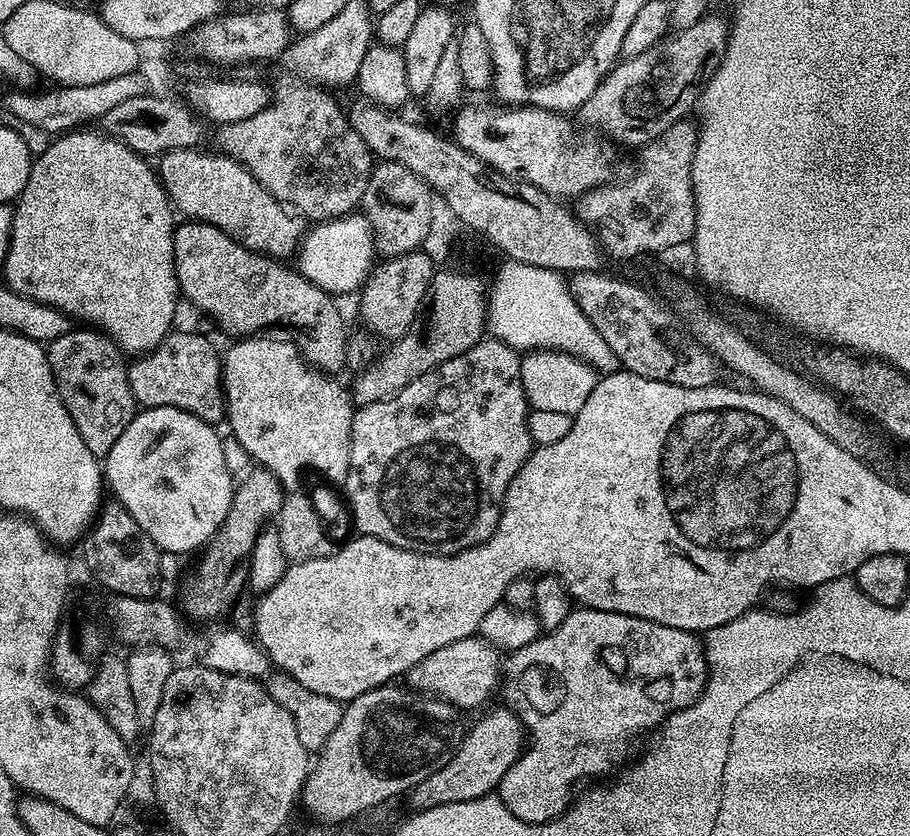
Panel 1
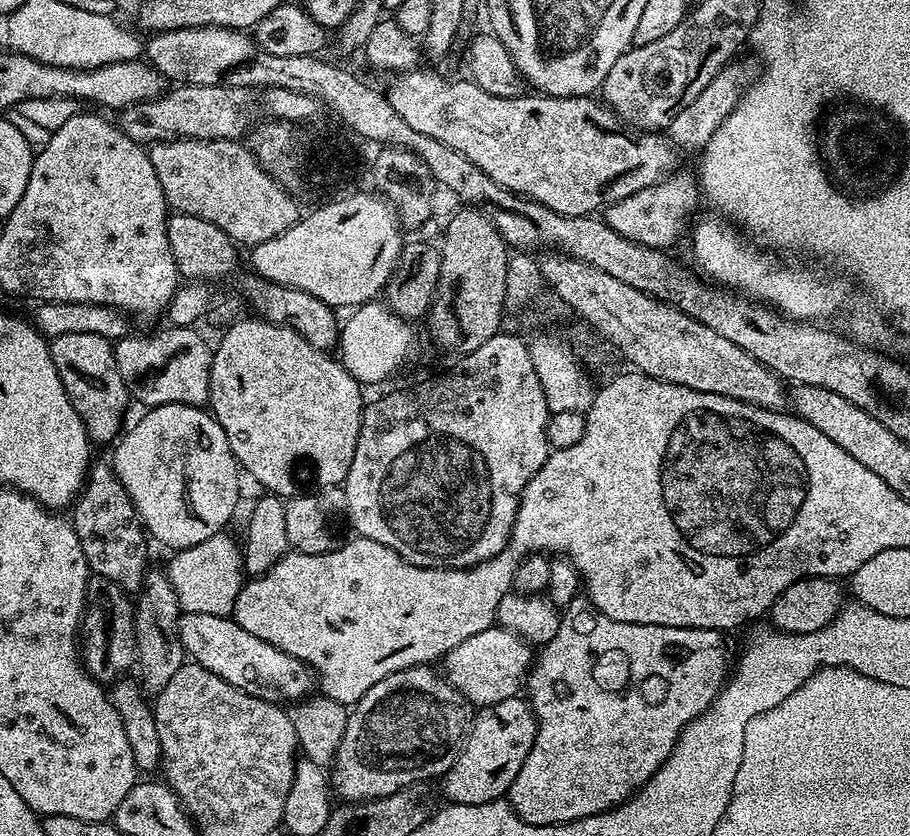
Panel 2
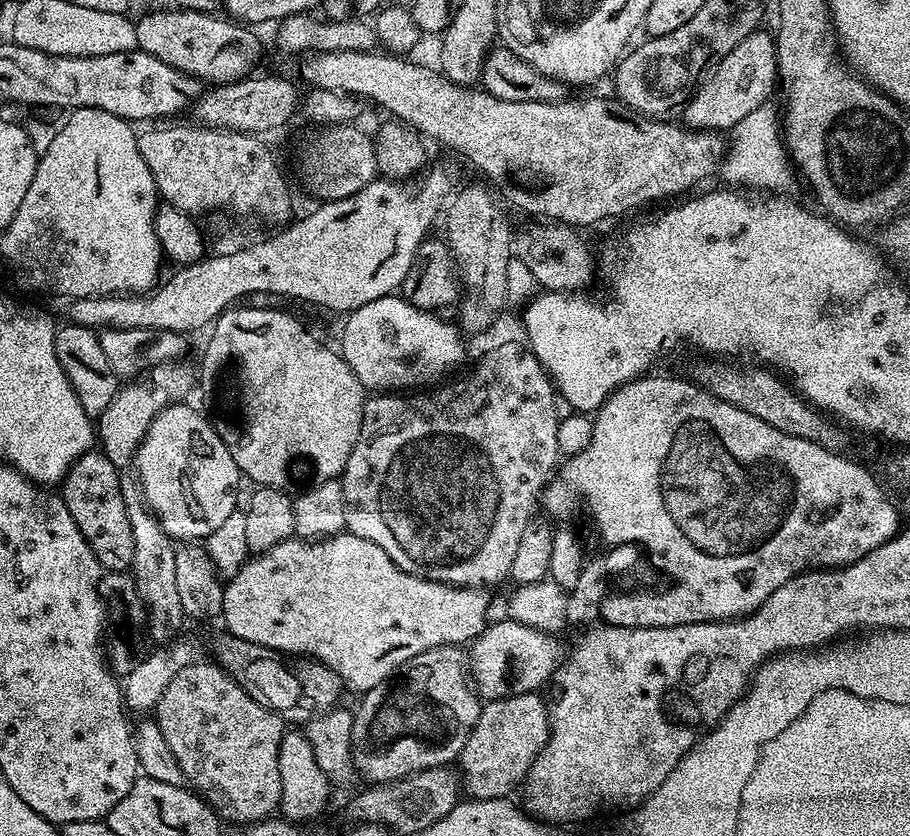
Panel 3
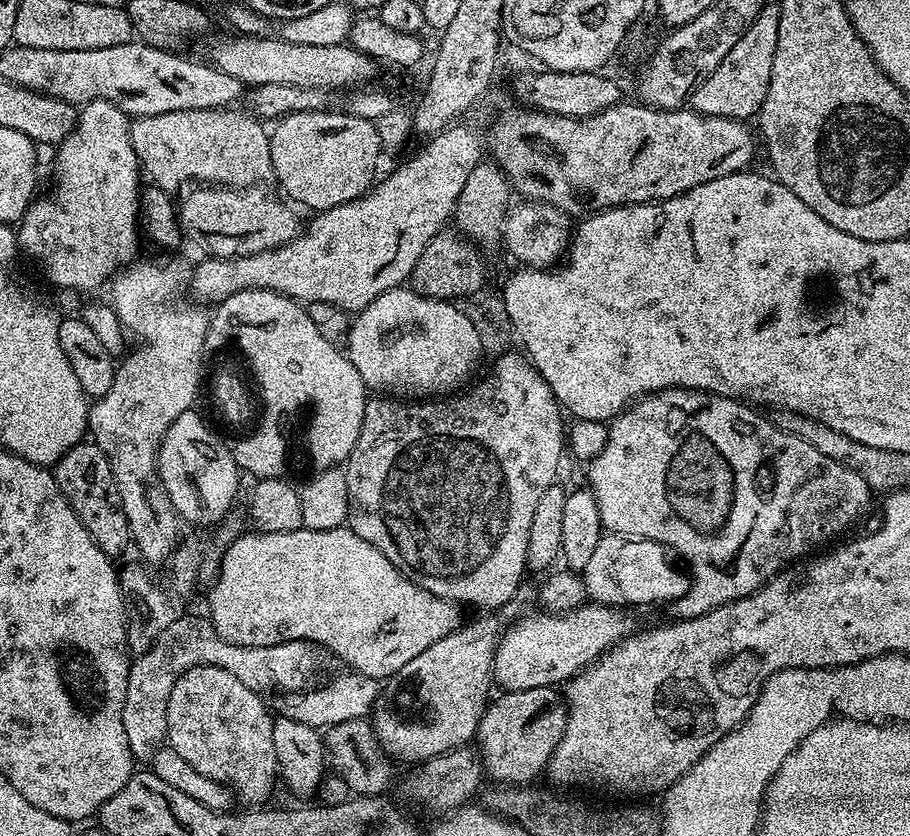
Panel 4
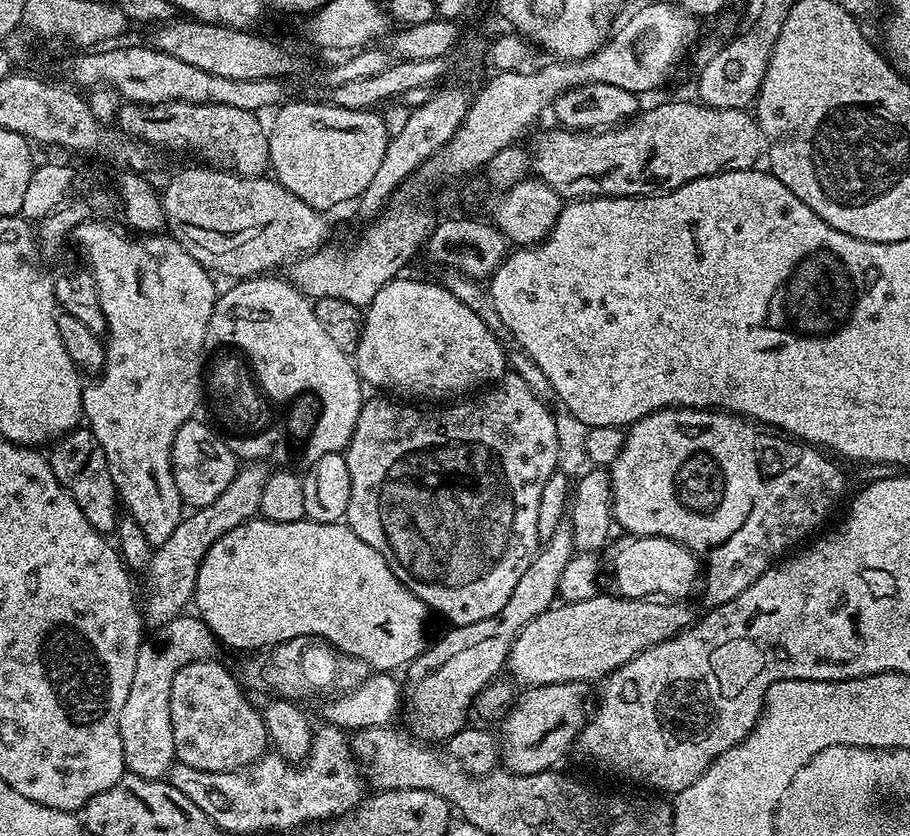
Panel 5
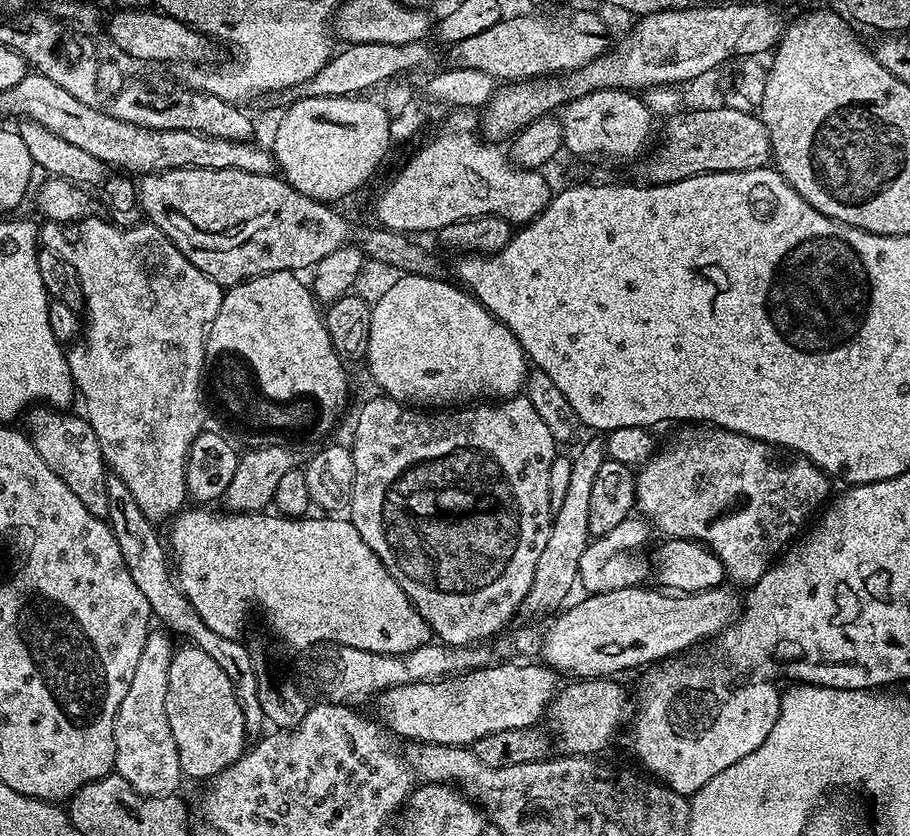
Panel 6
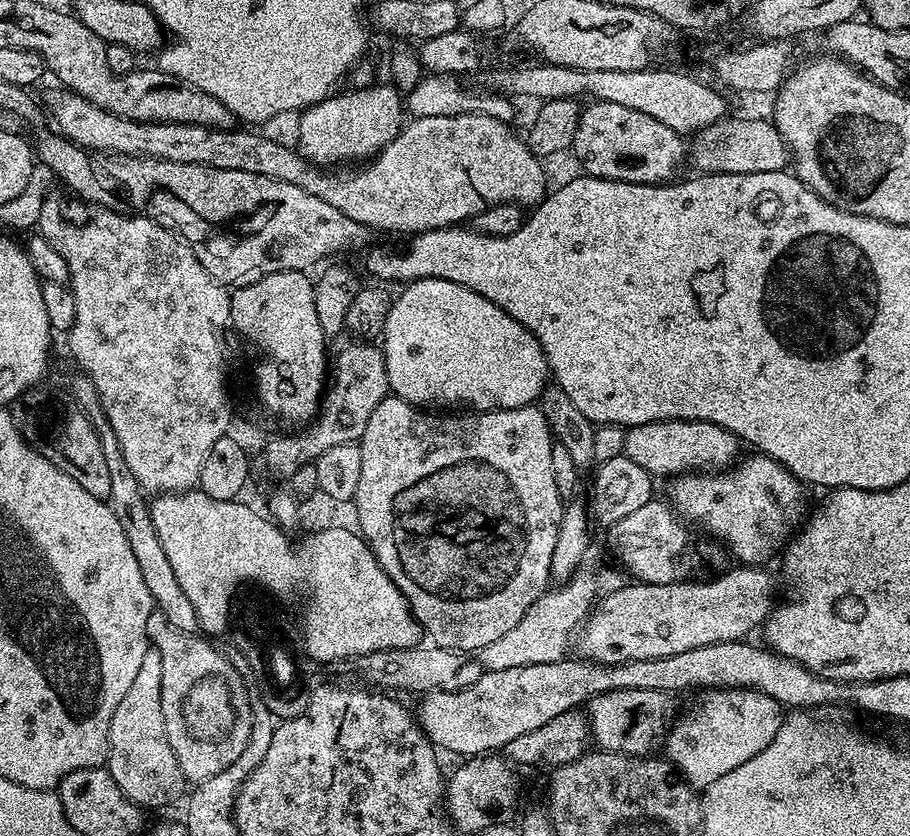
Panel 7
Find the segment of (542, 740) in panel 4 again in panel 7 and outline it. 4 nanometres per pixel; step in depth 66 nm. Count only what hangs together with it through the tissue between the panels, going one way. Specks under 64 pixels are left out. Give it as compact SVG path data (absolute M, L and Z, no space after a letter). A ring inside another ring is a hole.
M610 690L593 697L586 704L586 715L591 735L597 749L605 752L622 752L626 756L648 756L651 748L661 743L670 724L668 711L672 708L673 697L658 690Z

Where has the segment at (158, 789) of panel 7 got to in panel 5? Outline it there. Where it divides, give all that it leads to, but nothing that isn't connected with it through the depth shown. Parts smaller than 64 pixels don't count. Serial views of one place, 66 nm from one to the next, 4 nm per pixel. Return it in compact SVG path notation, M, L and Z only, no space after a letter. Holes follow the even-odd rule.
M196 614L176 616L151 635L138 650L134 682L130 682L130 694L126 694L126 702L122 705L120 733L125 769L138 778L164 780L172 765L177 763L174 726L170 722L170 686L174 686L174 674L196 660L213 659L217 655L218 641L206 622Z

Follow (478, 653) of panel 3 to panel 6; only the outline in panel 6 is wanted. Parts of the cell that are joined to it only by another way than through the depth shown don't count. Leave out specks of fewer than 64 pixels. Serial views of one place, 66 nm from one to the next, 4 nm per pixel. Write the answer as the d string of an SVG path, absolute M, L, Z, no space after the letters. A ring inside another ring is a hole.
M639 586L614 589L608 593L588 594L583 597L585 600L578 601L573 608L565 607L555 617L557 620L553 622L545 638L543 635L543 663L555 668L557 673L569 672L572 678L612 678L620 674L616 672L628 672L631 668L643 669L645 666L652 666L659 661L687 653L697 647L695 644L699 640L711 641L736 619L742 608L741 597L736 597L731 592L733 589L728 586L698 593L676 593L661 590L659 587L648 587Z

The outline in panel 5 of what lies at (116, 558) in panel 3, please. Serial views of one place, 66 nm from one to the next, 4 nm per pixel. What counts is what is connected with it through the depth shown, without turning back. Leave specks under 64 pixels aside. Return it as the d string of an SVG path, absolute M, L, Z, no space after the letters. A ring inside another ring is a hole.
M81 426L67 432L51 445L52 453L47 453L46 459L54 478L78 502L78 510L86 514L86 522L94 526L94 530L105 534L115 533L118 519L118 497L114 478L110 478L110 470L106 466L106 454L102 446L98 446L98 438L94 438L91 428Z

